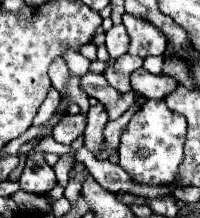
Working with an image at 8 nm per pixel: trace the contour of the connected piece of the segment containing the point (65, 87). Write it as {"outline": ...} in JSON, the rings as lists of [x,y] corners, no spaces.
{"outline":[[[57,58],[49,66],[49,78],[53,82],[53,88],[59,90],[61,98],[67,100],[67,106],[71,102],[77,102],[81,106],[81,114],[87,116],[87,112],[89,112],[89,96],[85,96],[85,92],[81,92],[79,78],[69,72],[67,62],[63,58]]]}

